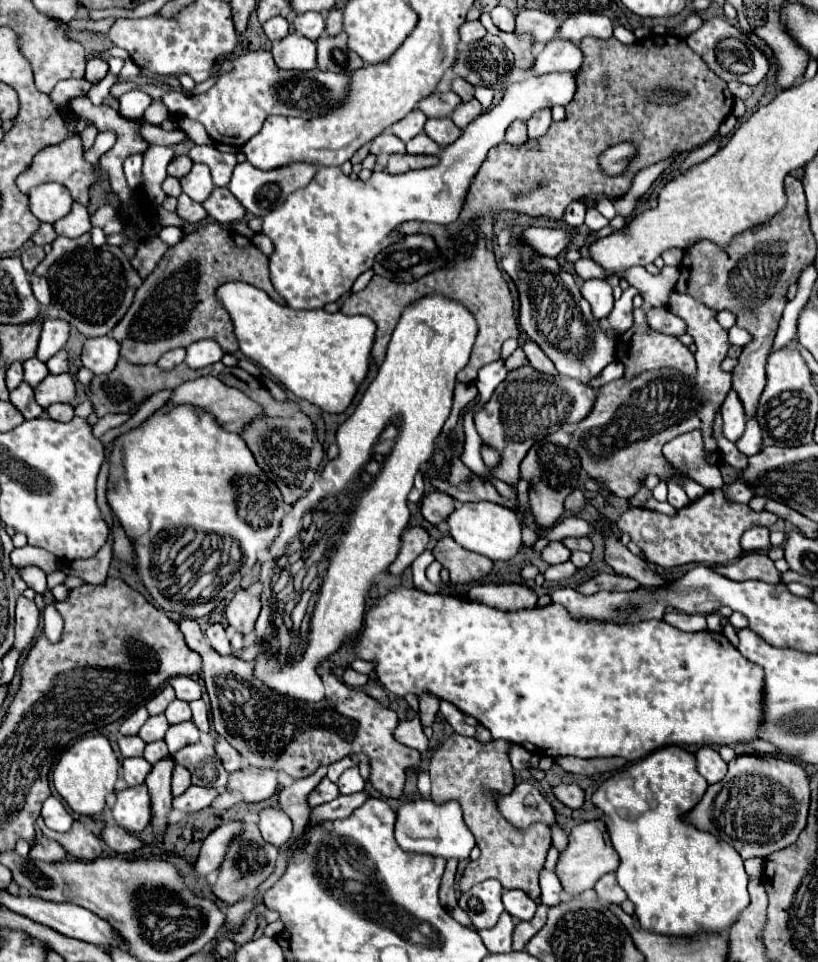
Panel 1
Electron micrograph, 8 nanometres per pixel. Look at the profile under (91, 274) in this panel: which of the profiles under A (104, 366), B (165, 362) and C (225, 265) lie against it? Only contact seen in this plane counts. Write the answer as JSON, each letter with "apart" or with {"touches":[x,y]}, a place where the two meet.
{"A":{"touches":[98,336]},"B":"apart","C":{"touches":[128,308]}}

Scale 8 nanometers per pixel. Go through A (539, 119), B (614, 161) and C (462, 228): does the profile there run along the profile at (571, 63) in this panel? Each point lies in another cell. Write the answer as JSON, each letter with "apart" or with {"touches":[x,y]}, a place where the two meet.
{"A":"apart","B":"apart","C":{"touches":[582,55]}}

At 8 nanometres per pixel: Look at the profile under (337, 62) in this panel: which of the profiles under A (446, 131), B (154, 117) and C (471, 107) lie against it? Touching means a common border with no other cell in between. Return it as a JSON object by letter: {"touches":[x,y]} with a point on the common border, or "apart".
{"A":"apart","B":"apart","C":"apart"}

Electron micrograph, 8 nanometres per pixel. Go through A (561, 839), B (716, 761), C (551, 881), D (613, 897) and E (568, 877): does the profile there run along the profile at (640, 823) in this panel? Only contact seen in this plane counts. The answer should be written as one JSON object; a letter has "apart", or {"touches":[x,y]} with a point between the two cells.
{"A":"apart","B":{"touches":[699,772]},"C":"apart","D":{"touches":[619,885]},"E":{"touches":[611,844]}}

